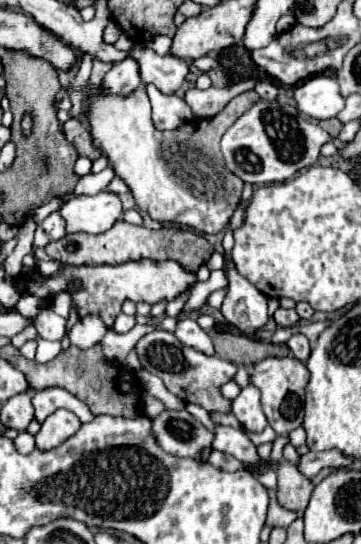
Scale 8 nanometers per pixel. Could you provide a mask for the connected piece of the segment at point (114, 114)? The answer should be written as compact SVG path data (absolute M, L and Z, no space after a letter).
M141 87L127 97L93 95L87 121L95 147L105 151L117 177L129 185L139 209L147 211L155 221L173 221L203 233L219 233L227 227L243 193L243 181L225 169L219 141L225 129L257 101L259 95L247 91L231 99L227 107L211 119L189 121L173 131L159 131L151 121L145 87Z

